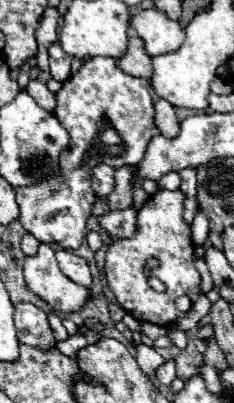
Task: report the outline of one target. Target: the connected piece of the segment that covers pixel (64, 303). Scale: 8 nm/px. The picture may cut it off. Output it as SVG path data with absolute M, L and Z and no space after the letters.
M41 244L35 256L25 258L23 274L29 290L59 312L79 310L89 298L87 288L75 284L59 270L55 250L49 244Z

